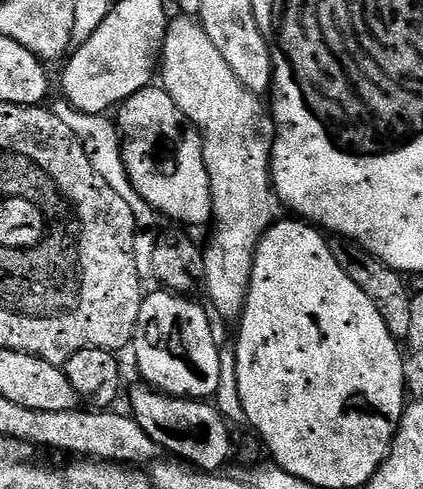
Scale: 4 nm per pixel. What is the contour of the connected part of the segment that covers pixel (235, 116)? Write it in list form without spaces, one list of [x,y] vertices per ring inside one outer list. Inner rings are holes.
[[[175,16],[170,19],[167,26],[167,35],[164,38],[163,50],[161,55],[161,76],[163,72],[162,89],[166,90],[177,104],[177,108],[181,108],[181,112],[186,118],[199,129],[199,134],[203,137],[203,155],[205,156],[205,168],[209,172],[209,188],[211,189],[211,217],[213,219],[213,227],[215,231],[211,234],[211,243],[205,246],[203,250],[203,259],[205,260],[205,294],[211,297],[210,305],[215,305],[214,313],[220,314],[223,318],[238,319],[243,312],[243,306],[247,303],[247,293],[249,292],[249,284],[251,283],[251,273],[253,272],[253,260],[255,253],[259,247],[259,242],[263,238],[263,234],[276,221],[275,206],[277,207],[277,199],[275,191],[271,185],[271,144],[273,141],[273,119],[269,113],[268,107],[265,105],[264,99],[258,94],[254,94],[249,88],[245,88],[245,84],[241,84],[241,80],[237,80],[237,76],[233,76],[233,68],[229,68],[229,64],[225,64],[225,56],[221,56],[221,52],[217,52],[213,40],[209,40],[209,36],[205,32],[203,23],[191,16]]]

